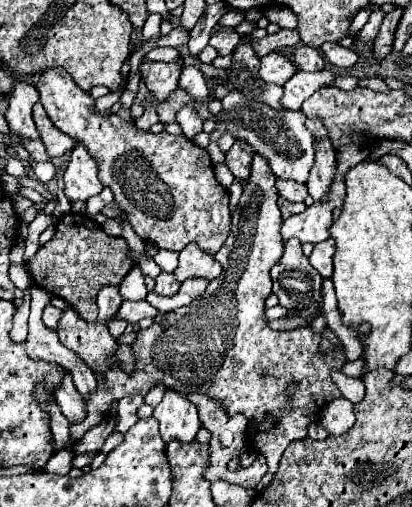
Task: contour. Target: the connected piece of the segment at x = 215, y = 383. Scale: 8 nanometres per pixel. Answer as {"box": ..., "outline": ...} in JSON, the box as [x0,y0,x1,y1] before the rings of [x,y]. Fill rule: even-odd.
{"box":[58,153,344,481],"outline":[[[258,153],[252,159],[252,173],[250,179],[246,181],[246,187],[242,191],[238,211],[232,215],[232,227],[226,243],[220,247],[220,251],[214,255],[216,261],[224,267],[222,275],[214,281],[210,281],[206,293],[198,297],[194,303],[188,307],[180,307],[176,311],[168,313],[168,327],[166,321],[162,325],[154,323],[148,329],[138,331],[138,339],[132,343],[134,357],[136,357],[136,373],[126,375],[120,371],[120,363],[116,363],[112,369],[108,367],[108,355],[114,355],[116,351],[116,339],[110,335],[106,325],[100,323],[86,323],[84,319],[78,317],[76,311],[68,309],[64,311],[58,327],[58,337],[60,341],[72,349],[96,375],[98,375],[98,391],[90,399],[86,399],[86,411],[88,417],[82,423],[70,425],[70,437],[72,443],[78,441],[90,427],[98,425],[102,421],[102,415],[108,413],[110,403],[114,399],[122,399],[128,393],[146,393],[152,385],[164,383],[170,389],[182,391],[182,393],[192,393],[192,391],[204,391],[210,397],[216,397],[224,403],[228,413],[244,413],[248,417],[248,443],[252,445],[254,451],[262,453],[268,461],[268,473],[266,481],[272,479],[274,471],[278,469],[278,461],[288,447],[288,443],[296,439],[306,437],[306,427],[310,421],[316,421],[320,415],[320,409],[324,409],[332,399],[340,397],[338,387],[330,379],[330,369],[340,369],[344,363],[344,351],[336,349],[328,355],[322,355],[322,359],[316,359],[318,345],[320,345],[320,333],[314,333],[310,327],[302,327],[294,333],[284,333],[284,331],[272,331],[266,325],[264,319],[264,301],[272,291],[272,279],[270,279],[270,269],[272,265],[282,257],[284,243],[280,237],[280,225],[282,225],[282,215],[278,207],[278,191],[274,187],[276,177],[268,167],[268,161],[260,157]],[[296,381],[298,391],[288,399],[286,387]]]}

